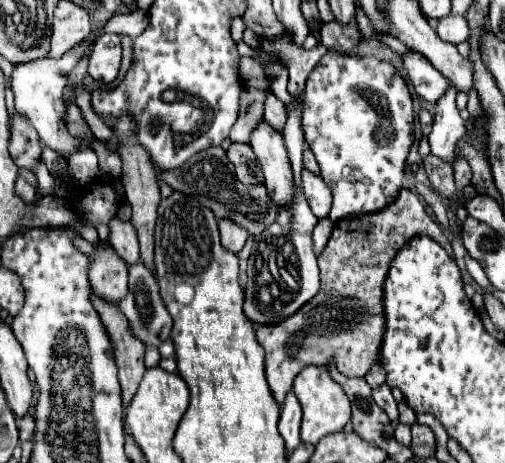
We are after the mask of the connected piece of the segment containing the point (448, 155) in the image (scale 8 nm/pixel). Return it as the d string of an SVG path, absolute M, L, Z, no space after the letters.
M451 86L449 92L445 92L445 96L435 104L437 114L435 114L433 130L429 134L431 154L441 158L447 164L455 162L457 140L467 134L465 122L459 116L459 110L455 108L455 94L457 94L457 90Z

